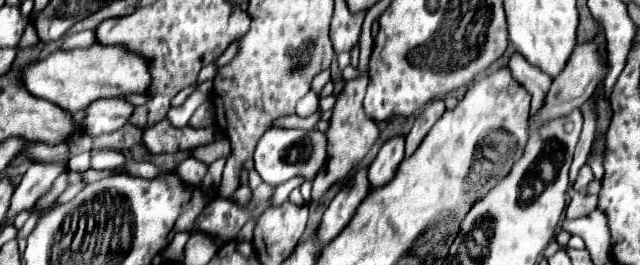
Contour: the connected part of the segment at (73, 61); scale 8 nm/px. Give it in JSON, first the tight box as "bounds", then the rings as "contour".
{"bounds":[24,45,152,113],"contour":[[[92,45],[86,49],[58,49],[54,51],[48,59],[44,61],[36,61],[34,65],[30,65],[24,71],[24,81],[26,81],[26,89],[36,95],[42,97],[70,113],[78,113],[80,109],[88,107],[92,101],[98,99],[126,99],[130,95],[136,93],[146,93],[148,85],[152,83],[152,73],[150,73],[150,63],[140,55],[134,53],[132,49],[128,49],[126,45]]]}

